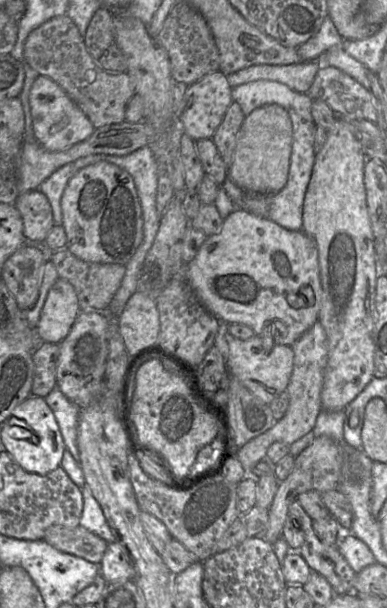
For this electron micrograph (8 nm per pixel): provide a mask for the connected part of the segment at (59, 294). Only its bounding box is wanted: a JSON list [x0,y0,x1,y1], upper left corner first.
[35,278,80,344]

